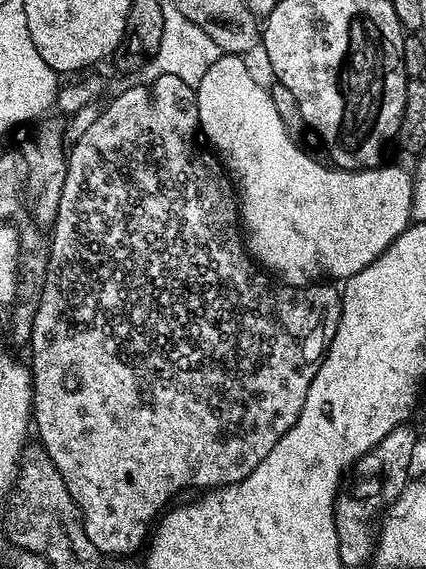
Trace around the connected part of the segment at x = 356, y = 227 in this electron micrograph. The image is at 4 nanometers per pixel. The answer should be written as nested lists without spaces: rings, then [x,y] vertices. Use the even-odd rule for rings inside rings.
[[[222,55],[195,87],[200,132],[235,178],[245,248],[266,274],[274,273],[276,280],[286,285],[305,287],[314,279],[351,278],[379,259],[397,234],[407,228],[407,209],[401,206],[401,169],[390,163],[375,169],[339,169],[308,157],[289,138],[287,123],[279,115],[269,89],[249,74],[245,61],[241,55]]]

